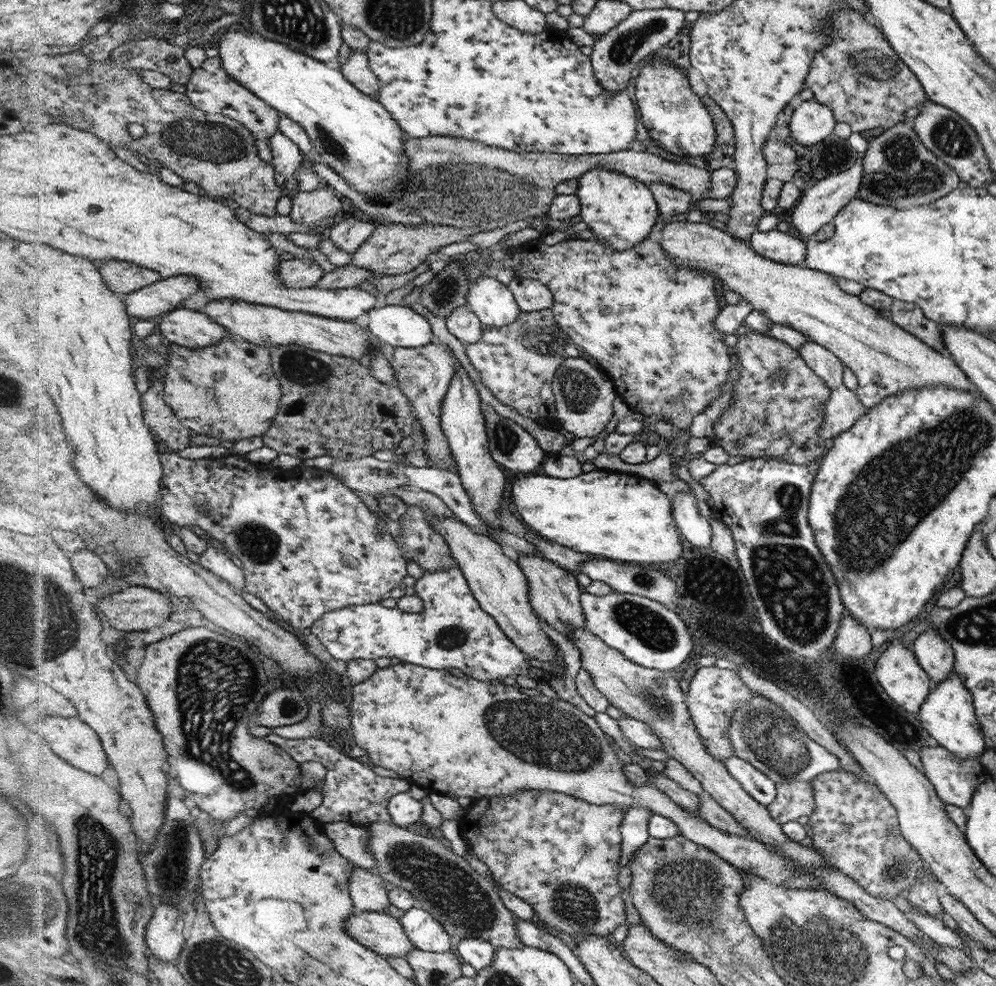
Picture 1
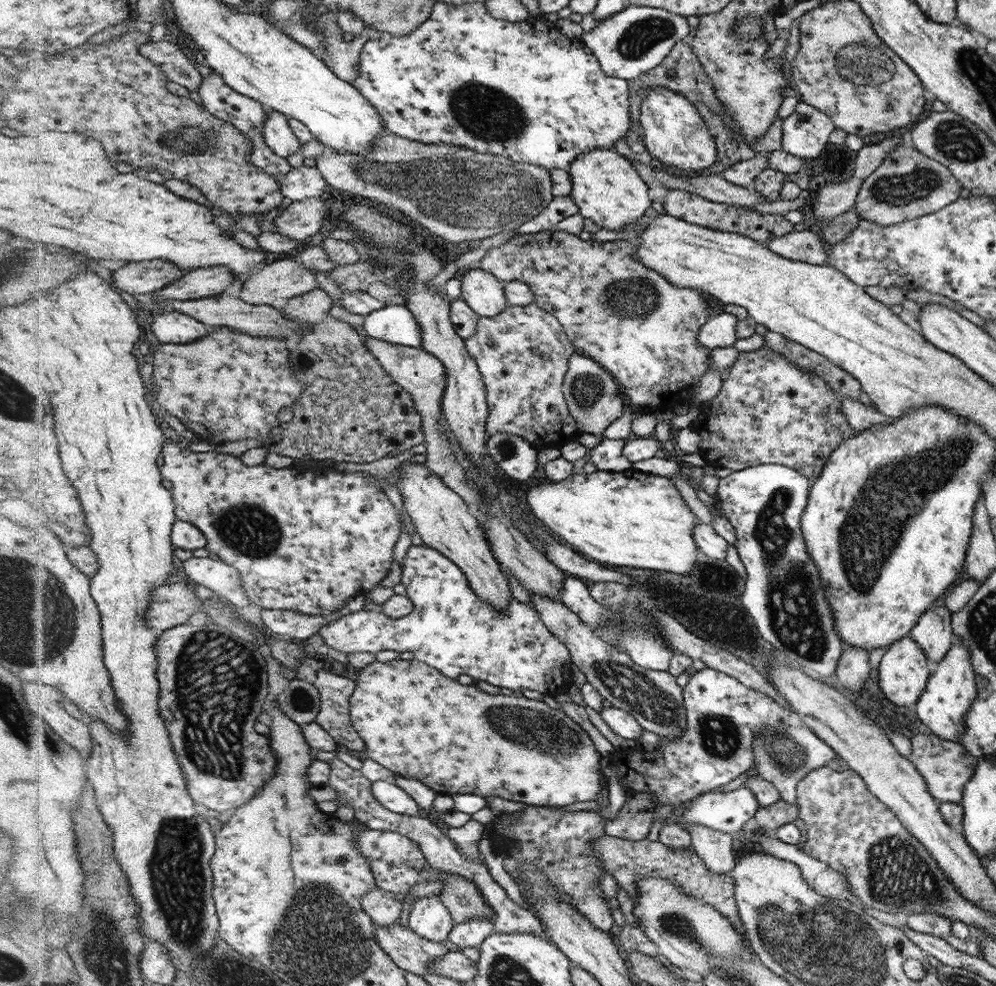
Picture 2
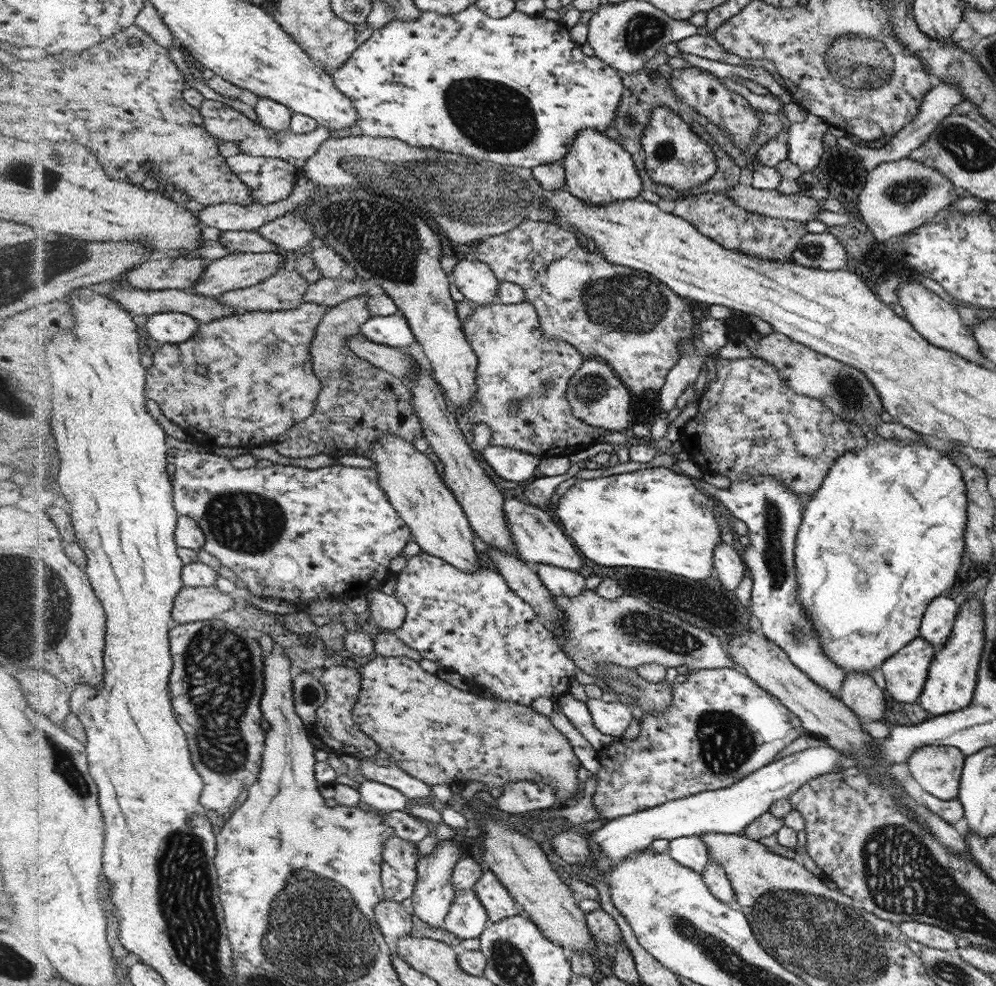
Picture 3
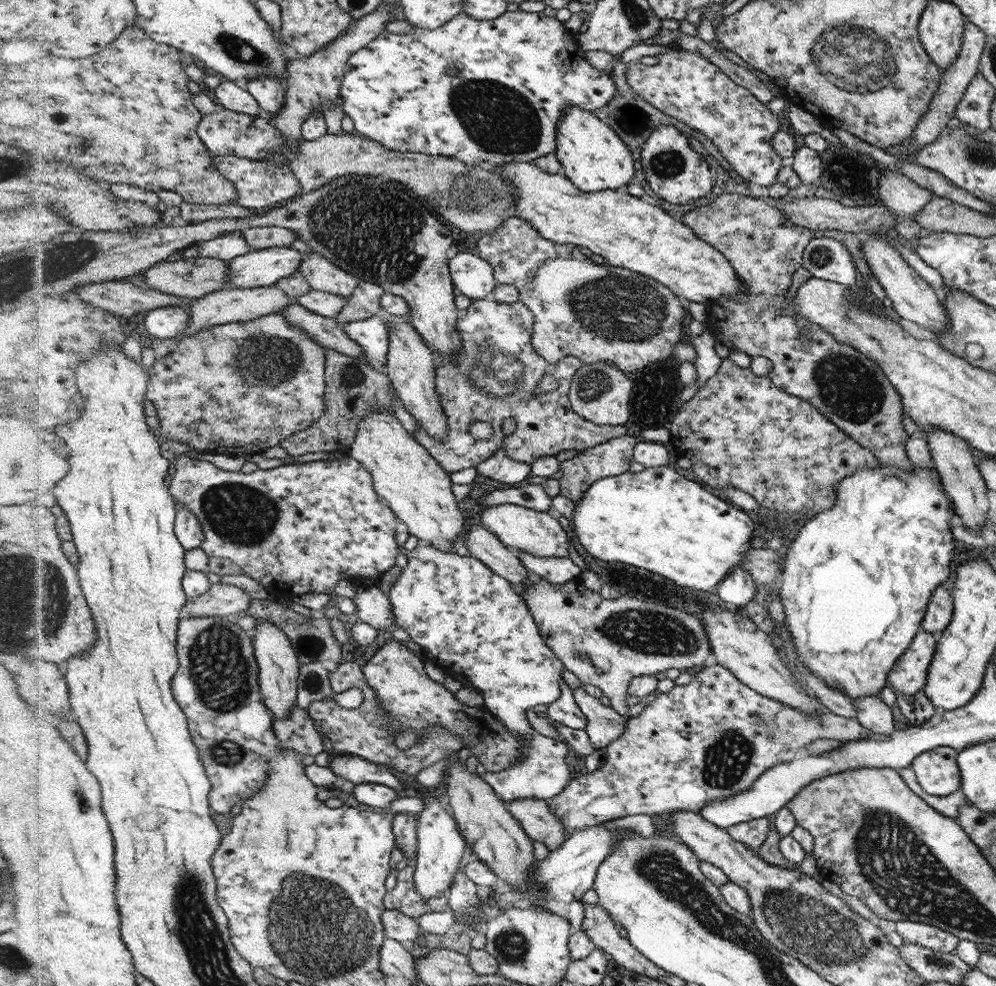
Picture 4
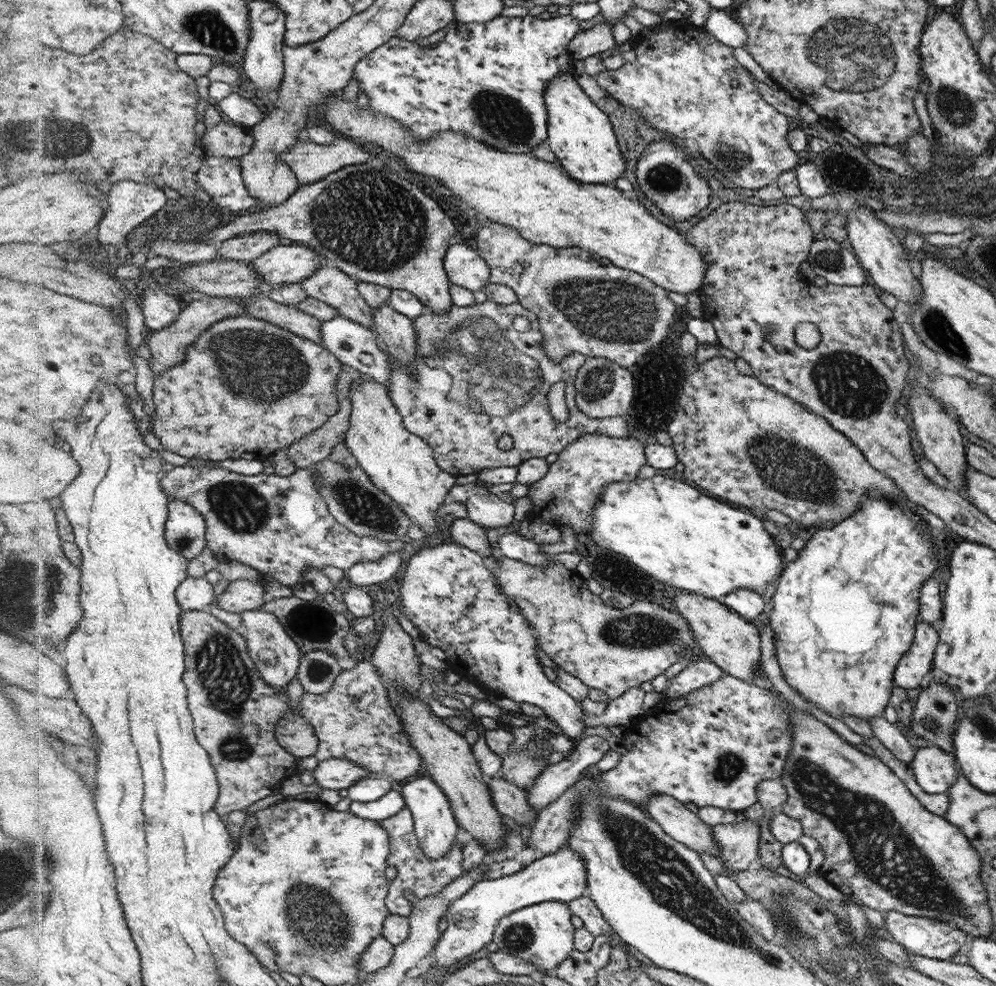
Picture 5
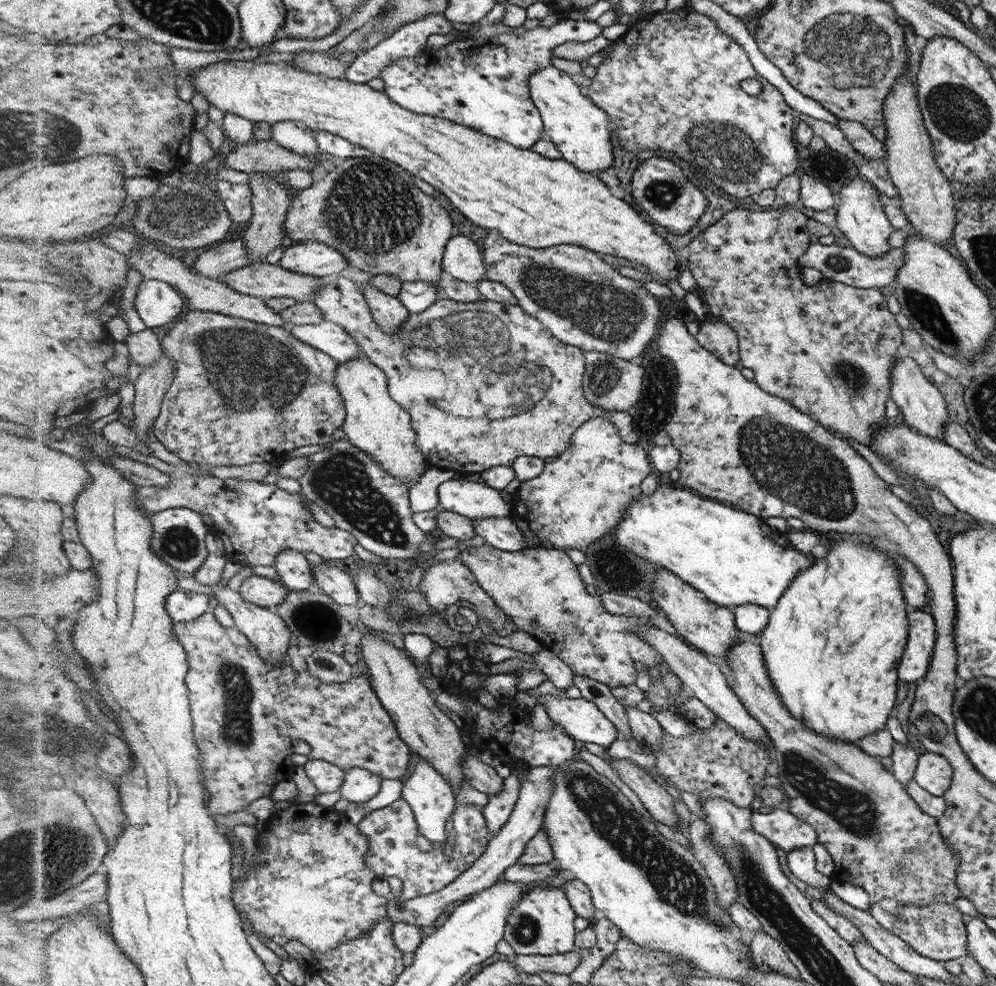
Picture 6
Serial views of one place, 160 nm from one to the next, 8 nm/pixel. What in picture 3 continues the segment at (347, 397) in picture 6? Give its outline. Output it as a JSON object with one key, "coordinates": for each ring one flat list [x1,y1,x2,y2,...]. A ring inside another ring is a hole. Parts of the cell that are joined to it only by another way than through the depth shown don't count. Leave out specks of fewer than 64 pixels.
{"coordinates":[[386,434,366,457,377,464,375,469,381,476,381,487,413,531,414,540,424,553,436,555,466,572,481,569,478,568,478,554,472,544,474,534,468,524,469,517,464,516,460,500,454,498,454,494,444,486,434,462,426,456,426,452,418,452,405,439]]}

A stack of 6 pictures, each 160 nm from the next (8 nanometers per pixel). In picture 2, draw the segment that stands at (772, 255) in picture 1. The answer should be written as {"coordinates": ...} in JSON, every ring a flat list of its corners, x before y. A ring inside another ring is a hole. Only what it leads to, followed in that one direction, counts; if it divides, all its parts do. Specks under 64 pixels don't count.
{"coordinates":[[809,230,794,231,773,238,765,246,779,255,795,261,813,263,814,265,826,265,828,262,828,245,818,234]]}

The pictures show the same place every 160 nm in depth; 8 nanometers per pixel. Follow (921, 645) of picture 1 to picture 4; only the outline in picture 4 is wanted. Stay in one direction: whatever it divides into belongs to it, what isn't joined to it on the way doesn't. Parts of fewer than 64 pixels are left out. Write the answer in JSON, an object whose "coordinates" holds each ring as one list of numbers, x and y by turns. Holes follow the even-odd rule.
{"coordinates":[[937,586,930,598,928,612,922,621,921,629,929,633,940,634,950,624,953,615,953,600,951,594]]}

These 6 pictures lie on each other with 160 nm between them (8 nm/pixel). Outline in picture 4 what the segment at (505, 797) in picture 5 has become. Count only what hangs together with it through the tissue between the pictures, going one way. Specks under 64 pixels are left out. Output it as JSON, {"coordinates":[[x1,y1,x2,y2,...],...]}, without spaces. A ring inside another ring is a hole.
{"coordinates":[[518,799,506,804,530,838,545,844,550,851,556,850,568,838,565,826,549,809,547,801]]}

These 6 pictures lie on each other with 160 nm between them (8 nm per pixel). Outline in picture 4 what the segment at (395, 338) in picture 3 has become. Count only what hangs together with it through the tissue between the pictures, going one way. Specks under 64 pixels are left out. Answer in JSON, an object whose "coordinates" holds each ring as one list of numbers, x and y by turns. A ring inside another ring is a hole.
{"coordinates":[[374,315,356,322,343,322,342,330,363,348,366,362,374,369,385,372,388,361,390,326]]}

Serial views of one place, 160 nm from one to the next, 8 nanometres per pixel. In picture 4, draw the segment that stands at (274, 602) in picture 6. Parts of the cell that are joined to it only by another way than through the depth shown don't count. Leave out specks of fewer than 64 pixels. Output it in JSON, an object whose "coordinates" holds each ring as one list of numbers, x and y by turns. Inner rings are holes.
{"coordinates":[[221,582,202,596,193,596,187,602,192,617,227,617,254,609,253,599,244,588]]}

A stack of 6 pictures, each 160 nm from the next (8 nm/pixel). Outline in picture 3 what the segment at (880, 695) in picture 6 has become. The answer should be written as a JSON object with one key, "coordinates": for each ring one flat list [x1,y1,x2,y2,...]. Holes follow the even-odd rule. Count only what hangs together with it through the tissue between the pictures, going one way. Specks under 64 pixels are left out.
{"coordinates":[[884,439,880,444,870,444,866,449,850,451,838,459,826,474,821,489,812,496,806,506,800,528,797,530,796,573,800,585,801,606,812,618,813,626,820,634,821,646,825,654,833,659,845,672,868,672,880,669,885,661,900,652,921,633,921,620,926,609,936,596,942,596,944,590,954,584,958,568,962,564,964,552,964,528,968,520,968,488,962,470,951,460,950,452,939,452,930,448,922,439,916,443]]}

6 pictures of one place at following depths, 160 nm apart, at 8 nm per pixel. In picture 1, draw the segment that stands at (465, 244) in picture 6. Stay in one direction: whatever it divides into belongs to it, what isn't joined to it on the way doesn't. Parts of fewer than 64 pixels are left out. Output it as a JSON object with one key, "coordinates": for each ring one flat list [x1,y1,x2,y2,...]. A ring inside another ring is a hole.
{"coordinates":[[486,277,473,280,467,294,466,306,483,325,503,327,520,316,513,291,498,279]]}

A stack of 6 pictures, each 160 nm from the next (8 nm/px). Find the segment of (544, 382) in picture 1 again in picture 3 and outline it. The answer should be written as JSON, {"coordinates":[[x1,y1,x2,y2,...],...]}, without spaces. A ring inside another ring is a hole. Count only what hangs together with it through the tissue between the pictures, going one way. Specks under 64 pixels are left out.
{"coordinates":[[526,301,518,304,494,302,492,305,476,306,476,308,473,310,473,313,467,318,466,322,464,322,464,325,468,341,472,344,474,352,477,353,477,358,479,361,477,370,477,383,478,387,480,387,480,390,477,394,477,397,473,400,473,404,468,405,464,413,456,413,455,418,457,419,459,431,464,434,466,443,468,443,470,447,472,447,473,444,474,434,472,434,472,426,474,426,474,424,488,424,488,426,490,426,490,430,492,430,491,446,508,447,512,450,524,451,540,459,549,458,552,456,569,457,573,453,586,449,588,446,592,447,593,445,596,445,598,443,598,439,600,437,604,437,604,435,607,433,604,428,590,426,588,423,583,422,580,418,577,418,577,415,573,414,572,404,568,399,569,382,572,380,574,373,577,373,581,369,583,363,582,358,580,358,580,351,577,350,577,347,572,346,565,340,549,338,548,335,544,333,544,329,542,329,542,322,540,321,538,310,535,306,532,306],[548,381,554,381,555,384,553,384,551,388,545,388,545,382],[512,400,521,400,516,416,512,415,509,408,509,404]]}

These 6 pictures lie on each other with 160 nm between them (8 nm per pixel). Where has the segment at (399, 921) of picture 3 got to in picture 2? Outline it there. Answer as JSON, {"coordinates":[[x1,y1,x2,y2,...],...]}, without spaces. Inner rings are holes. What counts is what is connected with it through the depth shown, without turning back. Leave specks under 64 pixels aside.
{"coordinates":[[377,887,366,893,361,899,361,903,374,924,378,924,380,927,392,927,399,923,402,903,395,899,394,894]]}

